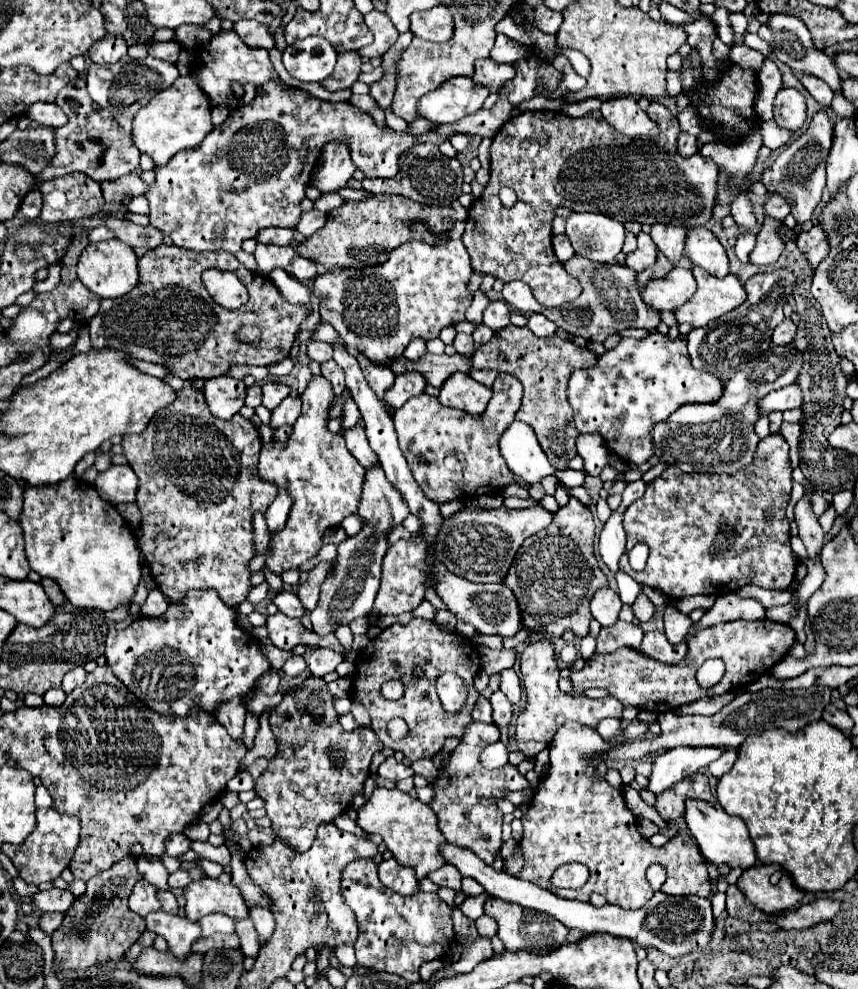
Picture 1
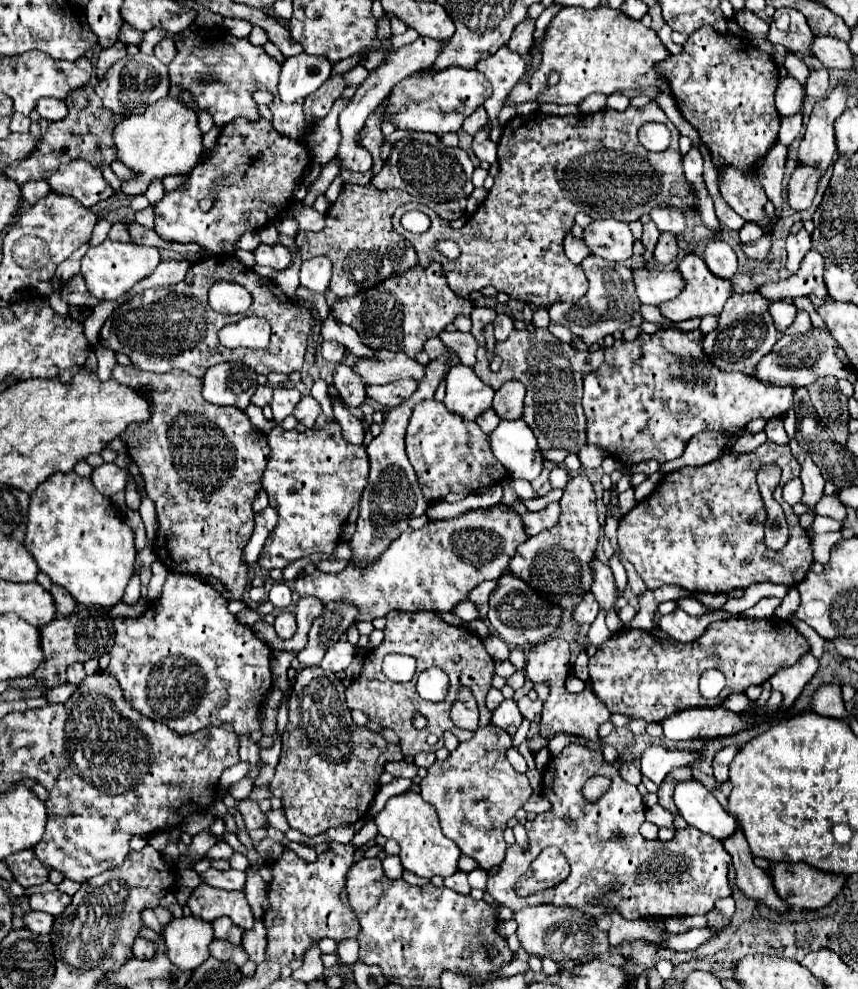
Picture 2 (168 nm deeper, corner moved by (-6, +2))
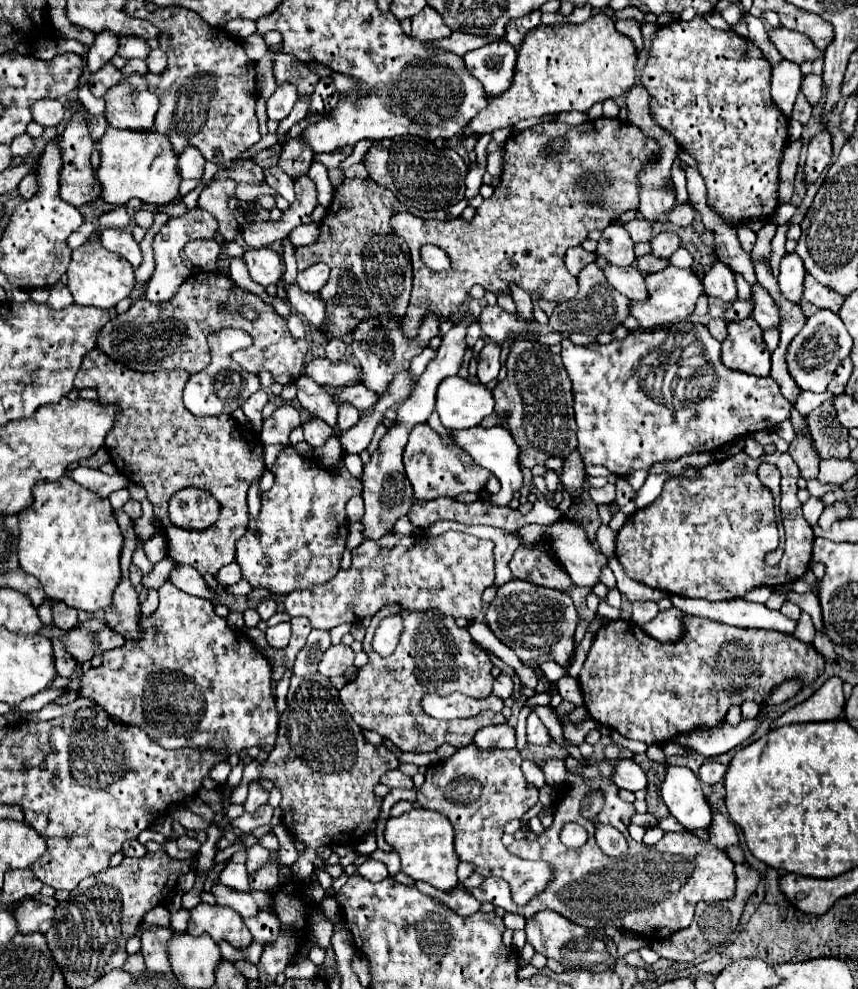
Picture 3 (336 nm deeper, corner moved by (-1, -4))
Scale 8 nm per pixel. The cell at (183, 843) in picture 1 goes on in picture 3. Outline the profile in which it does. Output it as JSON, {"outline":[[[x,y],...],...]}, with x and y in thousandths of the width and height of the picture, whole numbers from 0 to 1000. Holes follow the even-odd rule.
{"outline":[[[160,848],[148,850],[146,856],[143,856],[143,860],[146,860],[148,867],[167,867],[167,865],[171,865],[171,856],[164,854]]]}

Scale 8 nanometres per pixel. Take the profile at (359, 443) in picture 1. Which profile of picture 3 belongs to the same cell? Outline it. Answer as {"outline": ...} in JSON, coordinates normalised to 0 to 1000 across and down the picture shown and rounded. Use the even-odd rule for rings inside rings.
{"outline":[[[348,381],[346,383],[346,403],[351,407],[351,412],[355,416],[360,416],[362,420],[369,420],[372,424],[376,424],[379,428],[383,428],[383,432],[388,434],[390,440],[395,440],[395,432],[393,432],[393,407],[388,405],[388,401],[369,387],[365,387],[365,383]]]}

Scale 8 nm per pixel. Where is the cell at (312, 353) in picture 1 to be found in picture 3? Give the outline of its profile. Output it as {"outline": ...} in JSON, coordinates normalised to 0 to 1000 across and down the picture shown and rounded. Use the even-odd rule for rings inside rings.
{"outline":[[[383,343],[379,349],[379,361],[386,365],[397,365],[402,359],[402,347],[397,343]]]}

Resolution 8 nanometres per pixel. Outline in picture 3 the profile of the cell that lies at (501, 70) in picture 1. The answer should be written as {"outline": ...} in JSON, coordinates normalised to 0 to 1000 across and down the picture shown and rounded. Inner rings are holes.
{"outline":[[[577,41],[561,50],[547,52],[540,60],[547,74],[563,84],[570,98],[584,96],[596,88],[603,54],[591,41]]]}

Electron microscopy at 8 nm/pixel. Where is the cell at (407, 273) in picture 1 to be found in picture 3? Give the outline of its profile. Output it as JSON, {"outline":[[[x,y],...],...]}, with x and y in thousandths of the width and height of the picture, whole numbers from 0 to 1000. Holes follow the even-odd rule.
{"outline":[[[500,314],[500,319],[493,321],[493,327],[488,331],[488,337],[484,341],[474,341],[470,339],[467,335],[467,327],[470,323],[463,321],[463,319],[444,319],[444,321],[435,321],[435,323],[421,323],[416,327],[416,331],[411,333],[411,359],[416,361],[423,377],[425,377],[425,389],[432,393],[432,395],[439,395],[442,399],[449,397],[451,389],[456,387],[458,379],[474,373],[479,363],[484,359],[488,359],[502,341],[507,341],[512,337],[512,327],[514,327],[514,321],[505,314]]]}

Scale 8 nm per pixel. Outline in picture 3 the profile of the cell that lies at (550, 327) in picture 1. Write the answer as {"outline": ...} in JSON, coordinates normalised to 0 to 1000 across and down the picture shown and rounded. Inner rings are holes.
{"outline":[[[598,290],[600,294],[598,294],[598,304],[600,304],[600,308],[603,308],[603,316],[610,321],[610,323],[614,323],[614,325],[621,325],[621,306],[619,306],[619,300],[612,296],[612,294],[607,294],[605,290]]]}

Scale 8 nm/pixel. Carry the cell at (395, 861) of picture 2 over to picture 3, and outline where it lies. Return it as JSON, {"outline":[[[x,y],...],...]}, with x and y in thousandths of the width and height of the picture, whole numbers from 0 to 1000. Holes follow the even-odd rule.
{"outline":[[[435,869],[428,871],[428,873],[423,873],[423,875],[418,875],[416,881],[418,881],[425,889],[430,889],[430,891],[444,891],[444,889],[453,887],[453,881],[451,881],[449,873],[435,871]]]}

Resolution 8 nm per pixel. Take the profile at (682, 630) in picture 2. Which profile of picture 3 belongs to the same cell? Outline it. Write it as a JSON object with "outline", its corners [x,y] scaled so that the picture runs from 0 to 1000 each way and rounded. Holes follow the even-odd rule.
{"outline":[[[787,614],[780,618],[770,618],[761,628],[749,632],[749,638],[770,650],[787,650],[798,638],[796,618],[789,618]]]}

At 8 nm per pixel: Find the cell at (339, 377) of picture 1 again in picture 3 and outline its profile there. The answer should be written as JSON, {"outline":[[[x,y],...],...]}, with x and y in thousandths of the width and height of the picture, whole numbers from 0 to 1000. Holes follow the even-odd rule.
{"outline":[[[397,407],[397,412],[395,412],[395,424],[393,424],[397,436],[404,436],[407,432],[411,432],[411,430],[418,426],[418,422],[421,422],[421,420],[418,420],[418,416],[416,416],[411,410]]]}

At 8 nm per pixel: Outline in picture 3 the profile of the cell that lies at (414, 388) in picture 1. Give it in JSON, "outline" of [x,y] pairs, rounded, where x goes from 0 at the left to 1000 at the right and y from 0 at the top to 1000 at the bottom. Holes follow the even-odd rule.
{"outline":[[[414,387],[414,389],[407,389],[407,391],[402,391],[402,393],[397,393],[395,395],[395,399],[390,399],[388,401],[390,403],[390,407],[395,410],[395,407],[409,407],[409,410],[414,410],[418,416],[425,416],[425,414],[432,414],[444,401],[437,397],[437,395],[432,395],[432,393],[428,393],[423,387]]]}

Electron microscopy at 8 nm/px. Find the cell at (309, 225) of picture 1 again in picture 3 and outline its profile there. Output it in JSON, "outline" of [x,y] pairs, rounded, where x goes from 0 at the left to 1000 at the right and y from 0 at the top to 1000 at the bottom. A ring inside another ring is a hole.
{"outline":[[[358,225],[358,228],[348,228],[346,232],[339,234],[337,242],[344,250],[351,250],[351,248],[362,248],[367,246],[372,240],[372,228],[369,225]]]}

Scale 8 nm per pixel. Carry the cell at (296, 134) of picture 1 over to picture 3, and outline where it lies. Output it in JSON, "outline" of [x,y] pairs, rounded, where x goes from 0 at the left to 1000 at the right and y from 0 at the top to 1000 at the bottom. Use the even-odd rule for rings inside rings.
{"outline":[[[220,211],[216,217],[211,219],[202,219],[197,221],[185,236],[178,242],[178,254],[181,254],[181,276],[174,282],[174,290],[169,294],[169,302],[174,304],[192,304],[199,302],[206,296],[206,290],[220,280],[220,272],[213,268],[211,262],[211,252],[220,246],[220,244],[230,244],[230,242],[251,242],[251,238],[255,236],[255,225],[253,221],[239,213],[239,211]]]}

